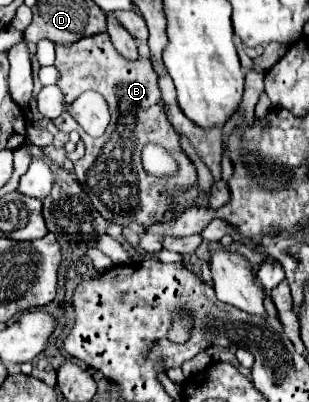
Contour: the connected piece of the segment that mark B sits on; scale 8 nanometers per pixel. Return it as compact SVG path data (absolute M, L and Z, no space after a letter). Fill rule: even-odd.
M98 33L92 37L82 37L72 45L54 43L56 45L56 63L54 67L60 73L58 87L64 93L64 101L70 105L84 91L98 91L108 107L110 107L110 125L106 127L102 137L88 137L88 133L74 121L70 113L62 113L54 125L64 131L78 131L86 153L82 159L74 163L74 173L88 193L92 205L104 219L110 219L118 225L154 225L168 211L168 193L176 191L176 187L188 187L196 181L196 167L186 157L180 147L180 137L172 131L168 119L164 119L164 107L160 103L158 75L152 75L150 59L126 61L116 53L110 35ZM148 143L156 143L164 147L178 163L178 171L172 177L152 177L142 167L142 149Z

